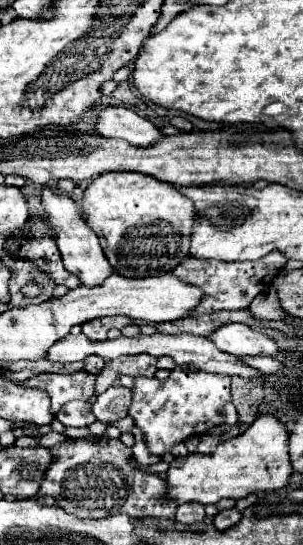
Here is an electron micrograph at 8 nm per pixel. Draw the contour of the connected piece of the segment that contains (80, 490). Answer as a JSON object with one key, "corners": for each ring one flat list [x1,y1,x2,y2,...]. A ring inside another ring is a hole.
{"corners":[[76,439,56,445,54,453,58,453,58,461,50,465,50,473,46,473,46,481,42,481,40,495,54,497,66,513,80,519,104,517,114,513,126,513,132,517,174,519,178,505,176,501,168,499,166,479,142,471,140,487,140,471,128,463,132,451,124,443,110,441,110,455,102,455,102,445,94,445,86,439]]}

